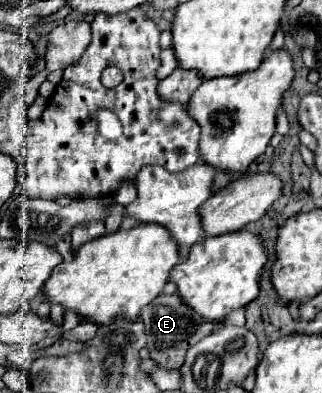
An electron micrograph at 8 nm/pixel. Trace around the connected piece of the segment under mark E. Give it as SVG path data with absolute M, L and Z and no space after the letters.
M160 294L148 306L142 308L140 318L144 322L144 334L146 334L148 354L156 362L156 366L164 368L164 370L176 370L176 368L180 368L184 364L184 354L186 354L188 346L196 344L204 336L212 334L214 328L216 328L216 324L206 322L190 306L186 306L180 300L178 294L172 294L172 296Z

